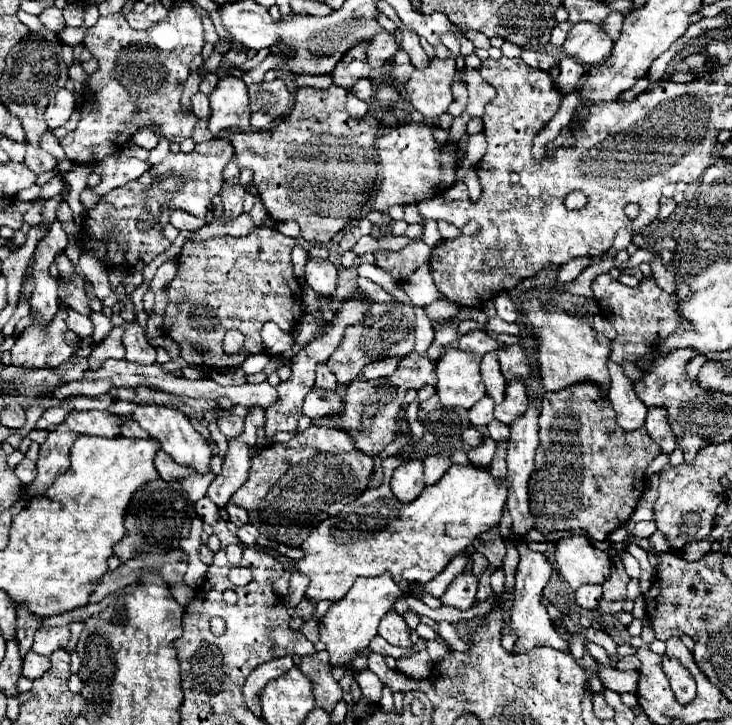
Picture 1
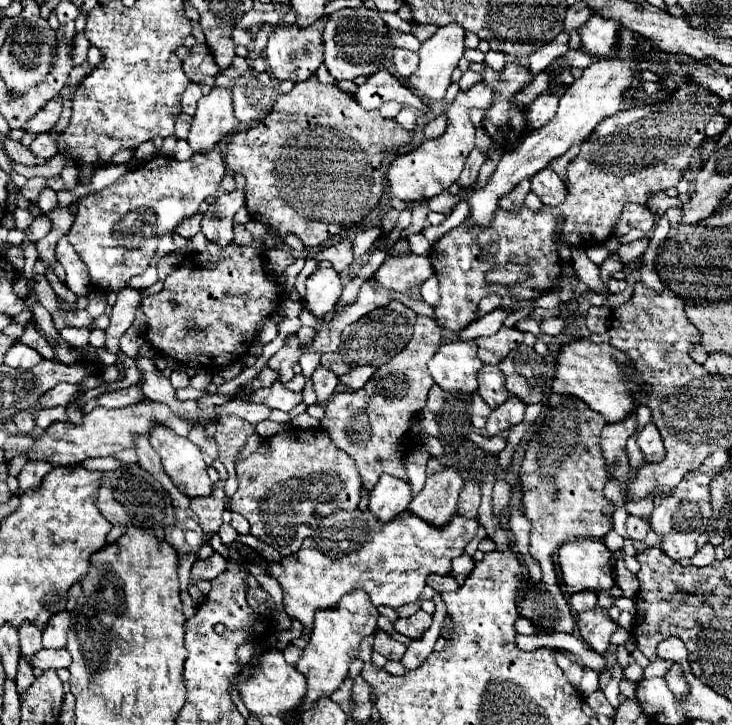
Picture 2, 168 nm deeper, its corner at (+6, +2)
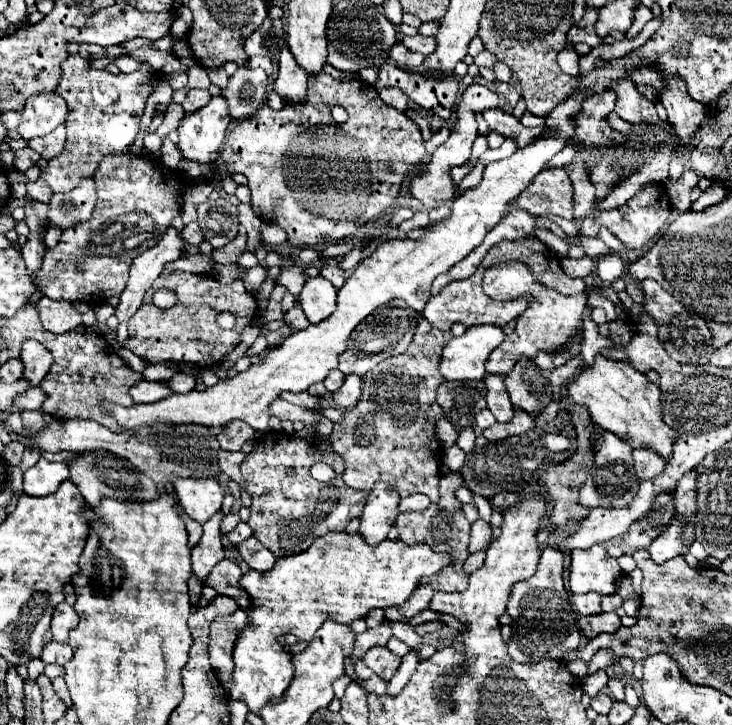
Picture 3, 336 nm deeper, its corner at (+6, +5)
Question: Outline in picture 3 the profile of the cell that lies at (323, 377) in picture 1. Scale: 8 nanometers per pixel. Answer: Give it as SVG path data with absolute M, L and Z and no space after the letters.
M332 370L332 372L326 376L324 386L326 386L328 392L336 392L336 390L342 386L342 382L344 382L344 374L342 374L340 370Z

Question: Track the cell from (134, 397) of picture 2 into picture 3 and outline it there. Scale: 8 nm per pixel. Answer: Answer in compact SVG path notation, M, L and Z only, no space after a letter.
M142 380L138 384L134 384L130 388L130 396L134 402L158 402L158 398L166 398L168 394L172 394L172 390L164 384L164 382L148 382L148 380Z

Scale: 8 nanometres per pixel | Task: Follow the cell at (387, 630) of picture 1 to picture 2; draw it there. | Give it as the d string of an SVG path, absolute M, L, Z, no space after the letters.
M376 631L374 633L374 645L372 649L380 655L384 655L388 661L400 661L404 651L406 651L406 645L394 641L386 631Z

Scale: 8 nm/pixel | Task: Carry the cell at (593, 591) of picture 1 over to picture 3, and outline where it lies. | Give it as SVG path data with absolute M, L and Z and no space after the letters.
M582 594L582 596L574 596L574 604L576 604L576 610L584 616L588 614L598 614L602 612L600 608L600 594Z

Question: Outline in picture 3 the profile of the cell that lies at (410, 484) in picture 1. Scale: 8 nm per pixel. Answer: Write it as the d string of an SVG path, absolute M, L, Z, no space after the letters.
M376 482L376 486L368 494L368 502L364 506L364 514L360 516L360 532L366 542L376 544L386 540L396 514L398 514L400 496L394 486L386 482Z

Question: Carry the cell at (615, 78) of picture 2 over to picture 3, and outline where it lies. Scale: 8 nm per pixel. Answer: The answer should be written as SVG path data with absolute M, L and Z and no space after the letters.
M580 90L576 94L572 94L570 98L566 98L562 104L558 104L548 116L546 116L546 124L544 124L544 134L534 138L532 142L528 142L524 148L516 150L510 158L506 160L498 160L498 162L490 162L484 170L484 178L482 182L476 186L476 188L470 188L466 190L464 194L460 194L456 200L454 200L454 206L452 206L452 216L436 222L434 226L430 226L426 230L426 234L420 238L420 240L410 240L410 238L404 238L404 240L386 240L382 242L368 258L364 258L352 272L352 276L344 282L344 286L338 290L338 306L336 306L336 312L332 316L328 316L324 322L318 322L318 324L312 324L308 326L306 330L298 330L294 332L292 336L288 336L284 340L284 344L280 344L278 348L274 348L268 358L260 364L252 364L246 372L240 372L238 376L234 378L226 378L226 380L220 380L216 386L210 386L202 392L198 390L192 390L188 394L170 394L168 398L162 398L158 402L152 402L152 404L134 404L134 406L118 406L118 404L112 404L112 402L100 402L100 408L106 410L108 414L112 414L116 420L118 420L118 426L130 434L130 436L136 436L136 430L142 428L142 426L156 426L156 424L166 424L166 426L182 426L182 424L202 424L202 426L222 426L224 422L228 420L234 420L234 418L240 418L244 420L246 424L250 424L254 430L258 432L266 432L268 428L268 404L272 400L278 398L280 392L284 390L290 390L290 392L304 392L310 384L314 382L322 382L330 370L334 370L338 366L338 354L346 350L346 340L350 336L350 332L356 328L358 322L362 322L368 314L372 314L378 306L386 304L388 300L392 298L402 298L406 300L406 304L410 308L414 308L416 312L422 312L424 304L428 302L430 298L430 286L432 286L432 280L440 274L440 272L446 272L450 266L454 266L456 262L460 262L462 258L466 258L476 246L482 244L484 236L500 222L500 218L510 210L510 204L516 200L516 196L520 192L524 192L528 188L528 184L532 182L532 178L544 170L546 162L556 156L568 142L570 138L574 136L576 132L576 112L582 108L582 102L588 98L588 90Z

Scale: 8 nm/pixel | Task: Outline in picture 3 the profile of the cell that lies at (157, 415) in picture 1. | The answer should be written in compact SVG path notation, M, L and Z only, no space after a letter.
M176 478L174 488L184 512L198 520L206 522L222 506L224 488L216 480L202 478Z

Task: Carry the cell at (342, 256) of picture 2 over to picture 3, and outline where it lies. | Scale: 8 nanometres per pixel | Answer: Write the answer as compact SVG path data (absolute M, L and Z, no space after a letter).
M326 260L324 262L324 266L322 266L322 272L320 272L326 280L330 280L336 288L340 288L342 284L344 284L344 270L342 270L342 266L340 266L340 262L338 260Z

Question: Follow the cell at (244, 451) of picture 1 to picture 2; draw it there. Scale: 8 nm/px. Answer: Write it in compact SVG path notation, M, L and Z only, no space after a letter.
M209 495L208 497L192 499L190 507L198 515L200 527L204 531L204 541L208 543L214 537L214 533L218 533L218 529L222 525L222 511L226 509L225 502Z

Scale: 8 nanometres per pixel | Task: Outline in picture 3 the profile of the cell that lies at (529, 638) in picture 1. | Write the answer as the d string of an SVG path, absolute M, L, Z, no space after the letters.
M598 670L596 674L590 674L590 676L584 678L584 682L582 682L582 690L584 690L584 694L588 694L590 698L594 698L594 696L606 686L606 682L608 682L608 674L606 674L606 670Z

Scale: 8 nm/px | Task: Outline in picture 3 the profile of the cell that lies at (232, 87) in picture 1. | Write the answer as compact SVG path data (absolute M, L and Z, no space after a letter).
M214 96L204 108L186 114L178 128L182 156L200 164L214 162L222 150L230 122L232 118L224 96Z

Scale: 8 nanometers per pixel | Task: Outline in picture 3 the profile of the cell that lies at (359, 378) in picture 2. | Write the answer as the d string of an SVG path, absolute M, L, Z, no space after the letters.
M348 374L340 390L334 392L334 402L338 408L352 408L360 400L360 394L362 394L362 378L356 374Z

